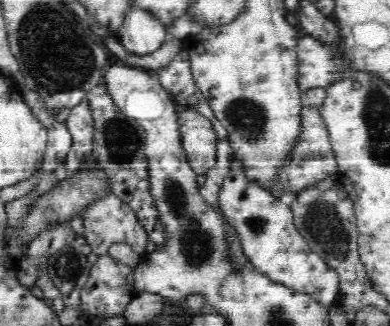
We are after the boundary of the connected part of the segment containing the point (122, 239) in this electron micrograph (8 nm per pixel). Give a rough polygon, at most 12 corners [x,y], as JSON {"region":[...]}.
{"region":[[118,197],[95,203],[83,217],[95,257],[110,246],[144,256],[147,229]]}

